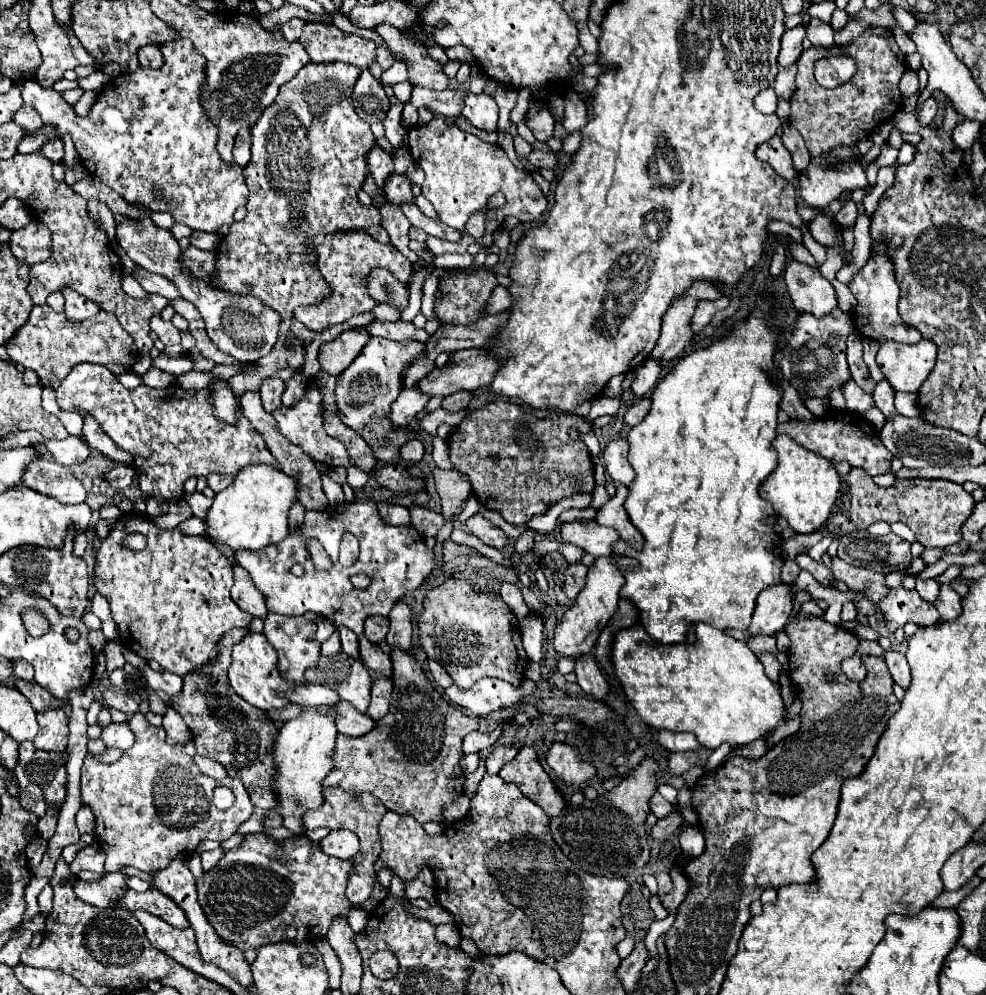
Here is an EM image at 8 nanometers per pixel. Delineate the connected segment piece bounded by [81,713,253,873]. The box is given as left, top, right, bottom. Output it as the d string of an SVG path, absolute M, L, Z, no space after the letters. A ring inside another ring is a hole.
M135 713L127 723L135 735L135 745L125 751L113 765L103 765L91 757L85 757L81 769L81 805L87 805L95 815L95 841L107 855L105 871L119 871L124 866L131 866L143 872L154 873L175 859L187 861L201 841L225 841L239 829L241 823L251 817L253 803L239 779L225 777L225 781L215 781L205 777L197 769L195 761L183 753L183 747L169 745L165 741L165 729L153 727L143 713ZM221 785L235 793L235 803L225 811L211 803L213 789Z

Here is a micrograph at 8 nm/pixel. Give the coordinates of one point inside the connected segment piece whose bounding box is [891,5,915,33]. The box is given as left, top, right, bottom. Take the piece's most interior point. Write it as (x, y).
(905, 20)

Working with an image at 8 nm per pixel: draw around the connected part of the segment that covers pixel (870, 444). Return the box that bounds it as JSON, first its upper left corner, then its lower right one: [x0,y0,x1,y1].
[777,411,891,477]

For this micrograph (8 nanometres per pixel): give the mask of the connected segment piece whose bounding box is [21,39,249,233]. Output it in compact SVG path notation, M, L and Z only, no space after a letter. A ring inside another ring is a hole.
M187 39L161 45L161 51L165 55L161 69L139 67L133 73L123 73L123 79L113 79L111 83L119 83L119 87L107 85L85 117L77 117L73 107L57 91L41 87L35 79L23 83L23 101L41 115L45 125L53 125L59 137L63 131L69 133L81 161L93 161L93 167L87 167L89 173L121 193L125 201L141 203L153 211L169 211L177 223L185 223L195 231L219 233L221 225L233 223L235 209L247 203L249 191L243 181L243 169L239 169L239 165L229 167L219 157L217 125L201 107L199 97L205 85L205 57L201 57ZM155 187L161 189L159 197L155 197Z

